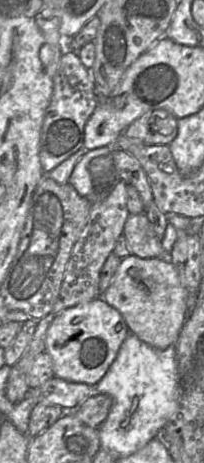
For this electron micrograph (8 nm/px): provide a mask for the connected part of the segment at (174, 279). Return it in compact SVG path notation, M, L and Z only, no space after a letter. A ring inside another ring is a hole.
M132 254L123 258L111 284L103 294L103 299L122 315L130 333L156 349L163 350L174 345L188 317L188 291L169 259L140 258Z

